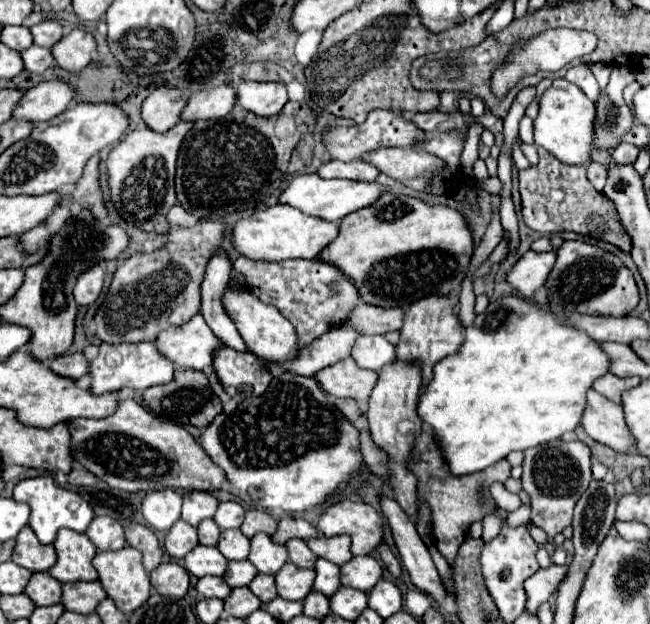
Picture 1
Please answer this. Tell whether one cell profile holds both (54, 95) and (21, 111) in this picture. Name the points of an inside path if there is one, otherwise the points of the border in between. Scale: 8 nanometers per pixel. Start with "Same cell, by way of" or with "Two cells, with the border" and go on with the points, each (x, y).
Same cell, by way of (41, 109)

